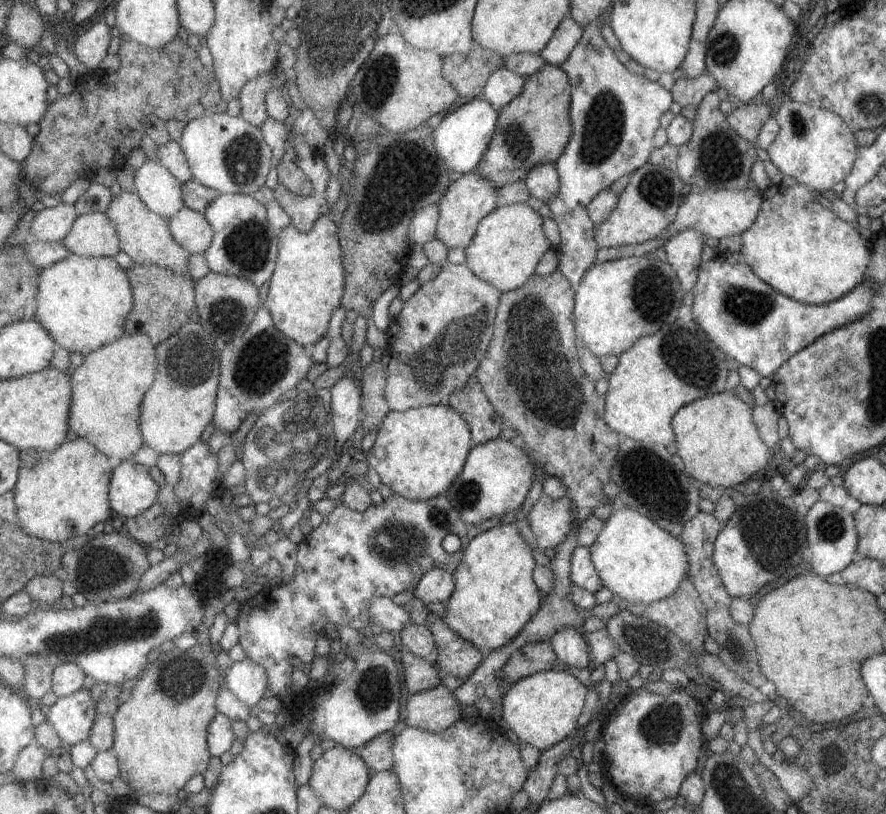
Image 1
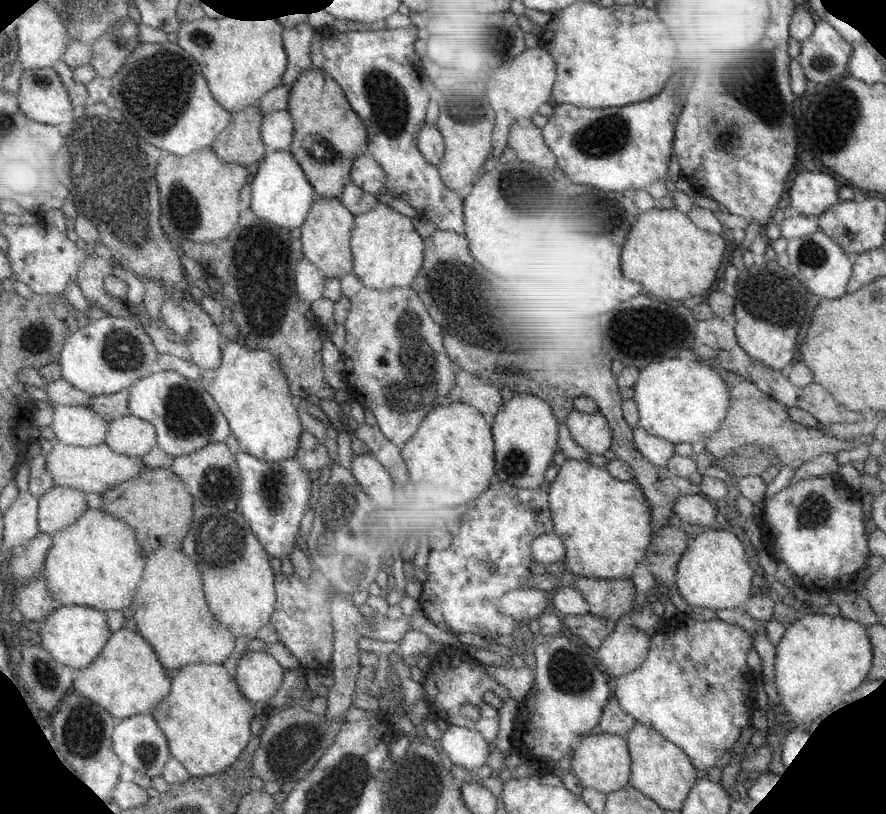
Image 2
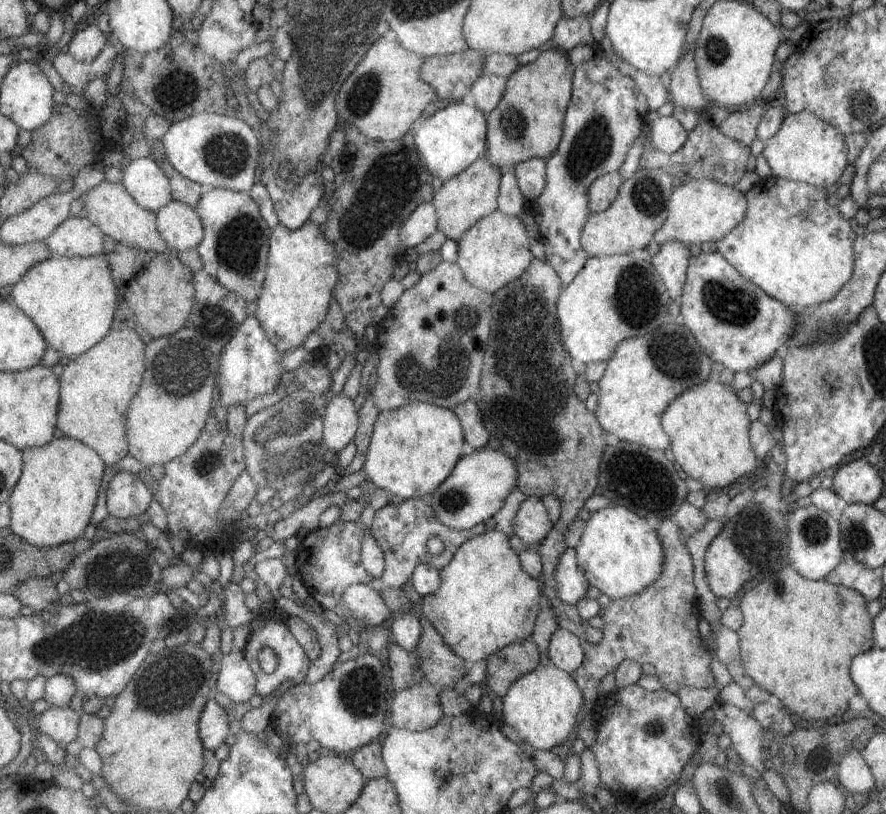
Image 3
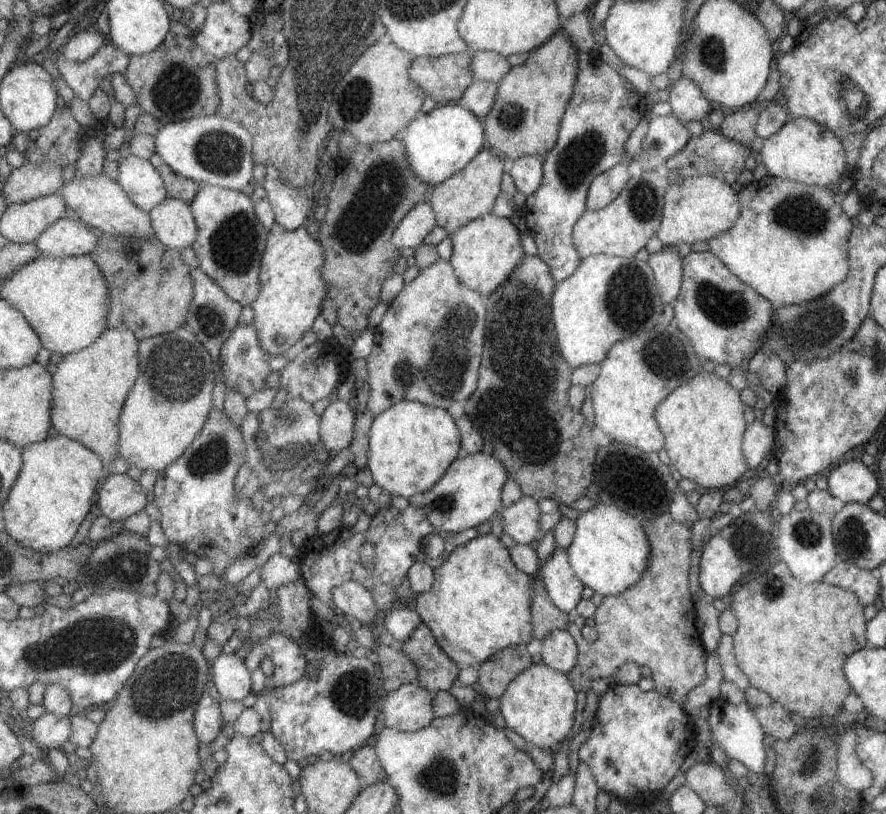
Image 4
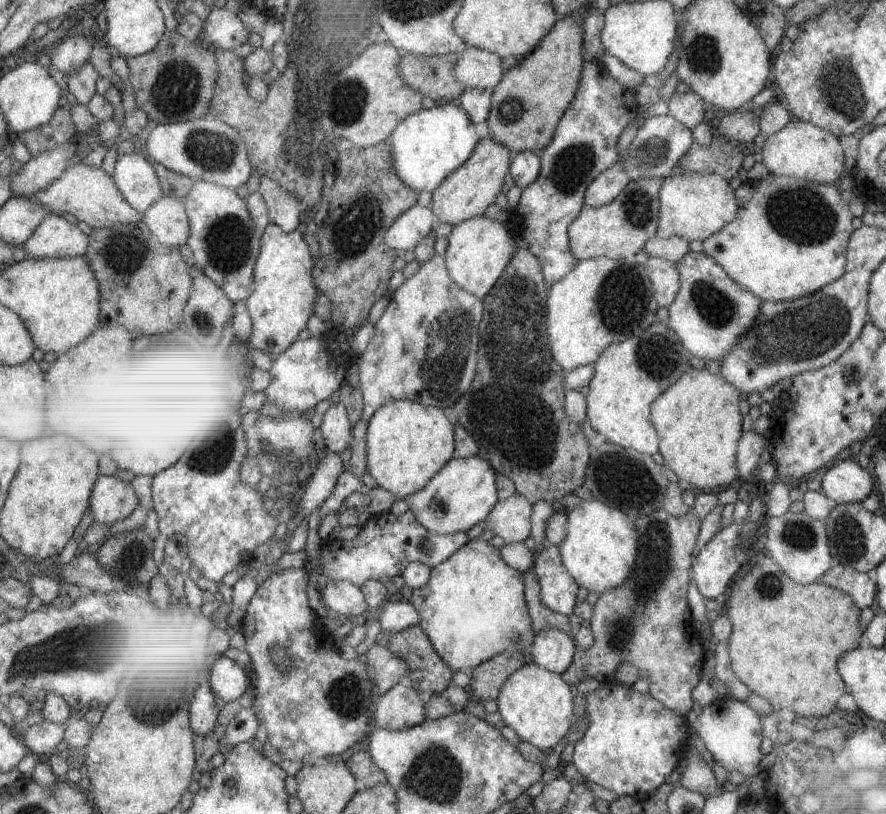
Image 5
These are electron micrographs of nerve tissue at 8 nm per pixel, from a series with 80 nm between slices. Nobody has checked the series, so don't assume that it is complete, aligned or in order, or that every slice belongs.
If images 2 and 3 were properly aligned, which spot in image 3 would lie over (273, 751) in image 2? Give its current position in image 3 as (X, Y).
(91, 560)

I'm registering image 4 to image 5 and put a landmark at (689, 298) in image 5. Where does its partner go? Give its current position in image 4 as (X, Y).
(689, 298)

